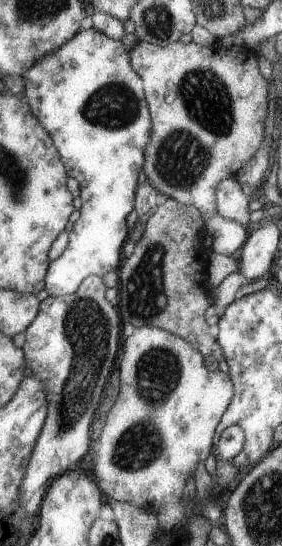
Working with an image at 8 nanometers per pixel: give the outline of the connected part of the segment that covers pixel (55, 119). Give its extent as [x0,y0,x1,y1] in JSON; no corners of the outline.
[23,29,152,297]

